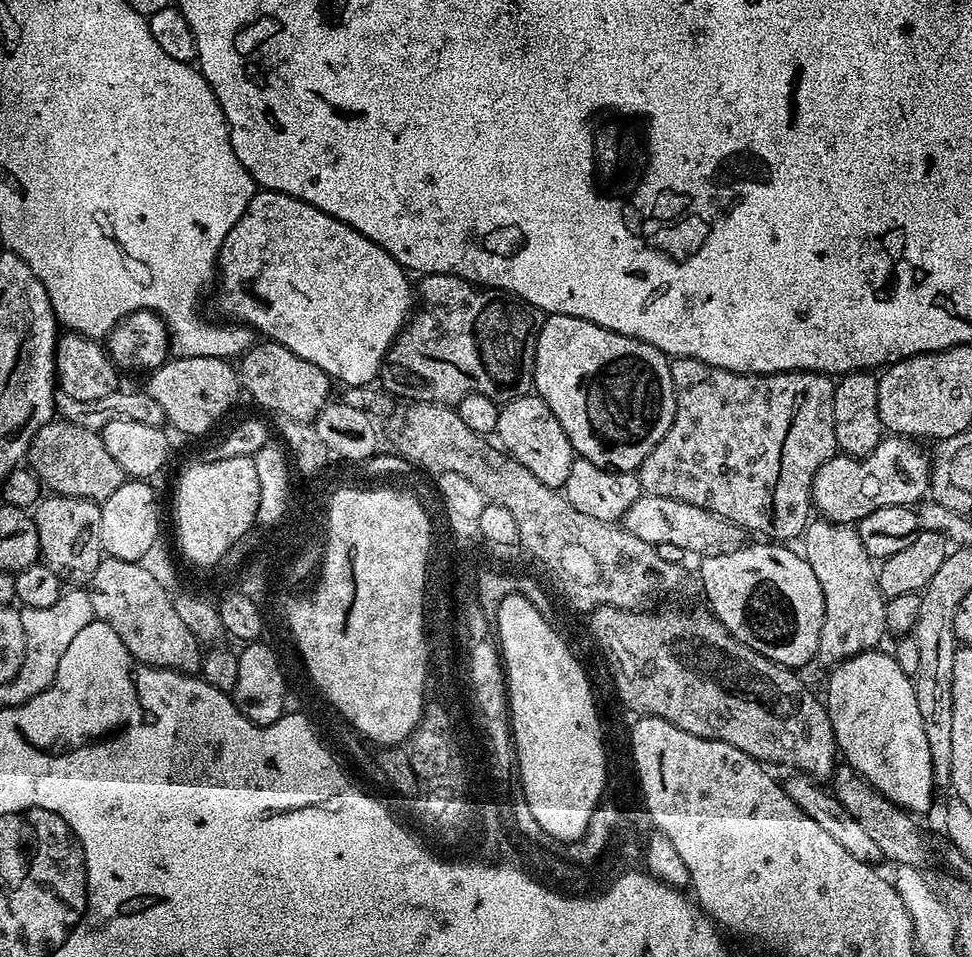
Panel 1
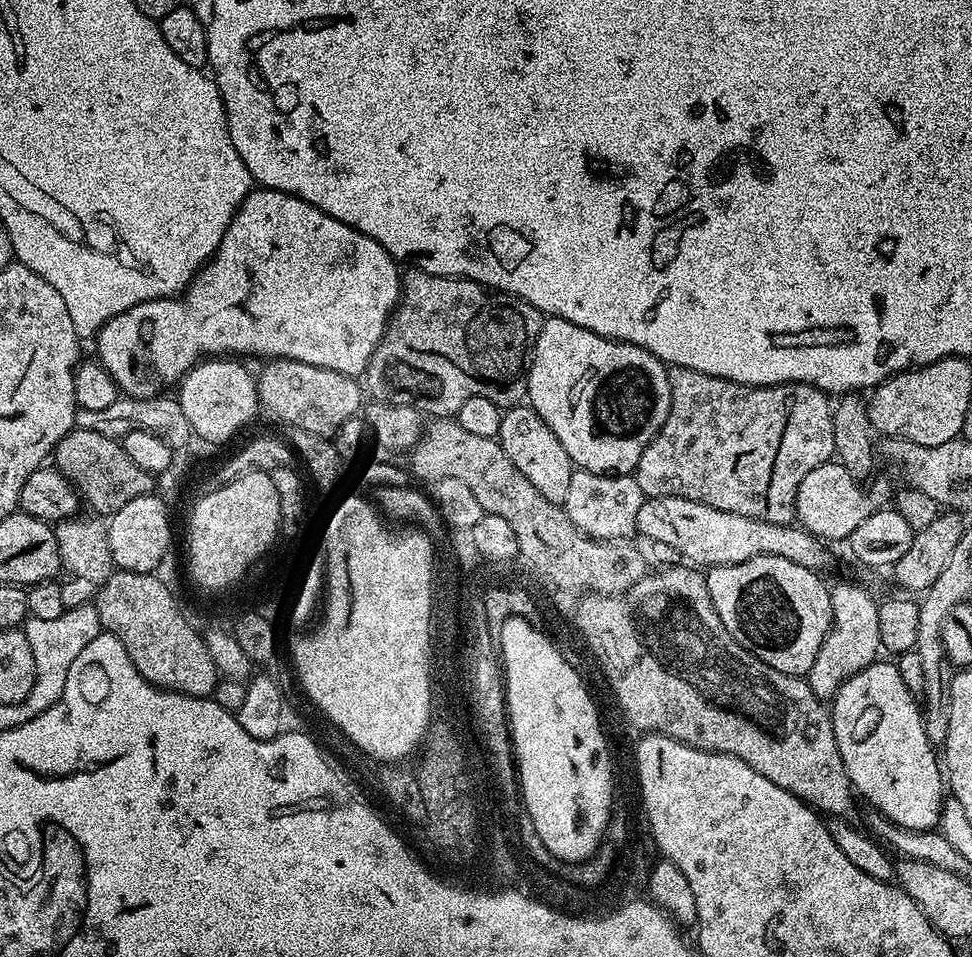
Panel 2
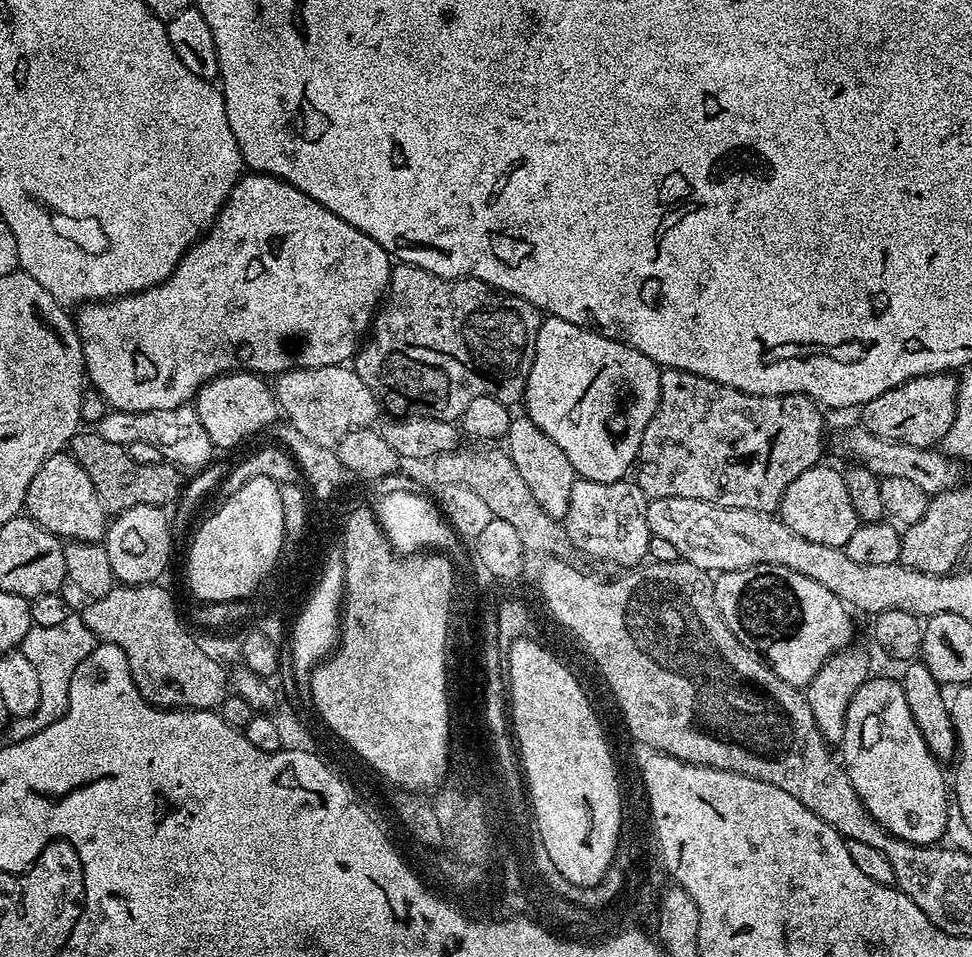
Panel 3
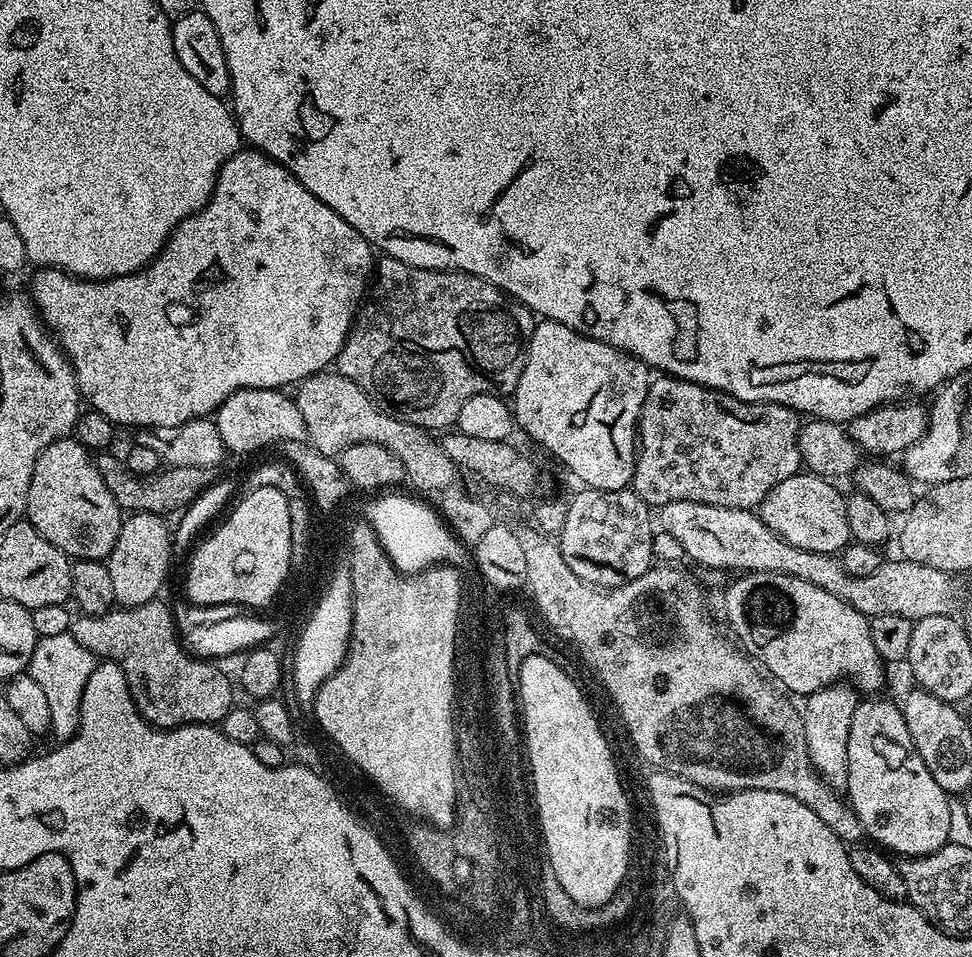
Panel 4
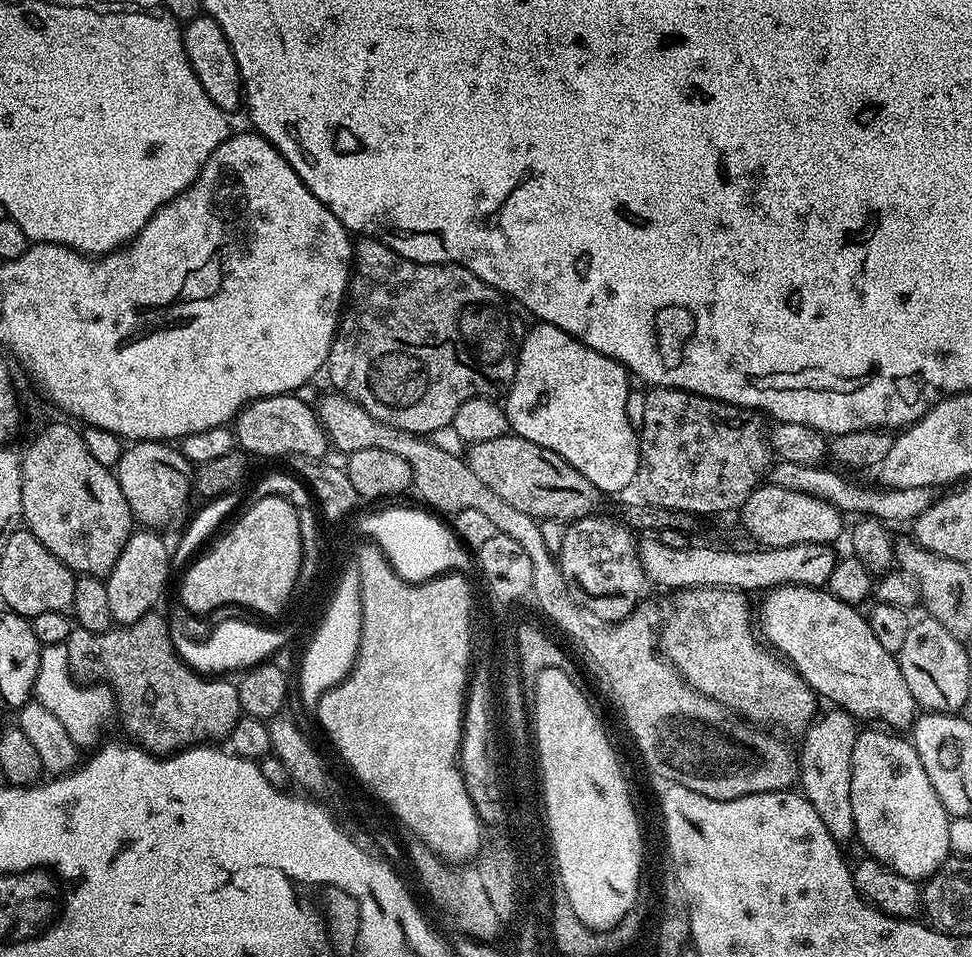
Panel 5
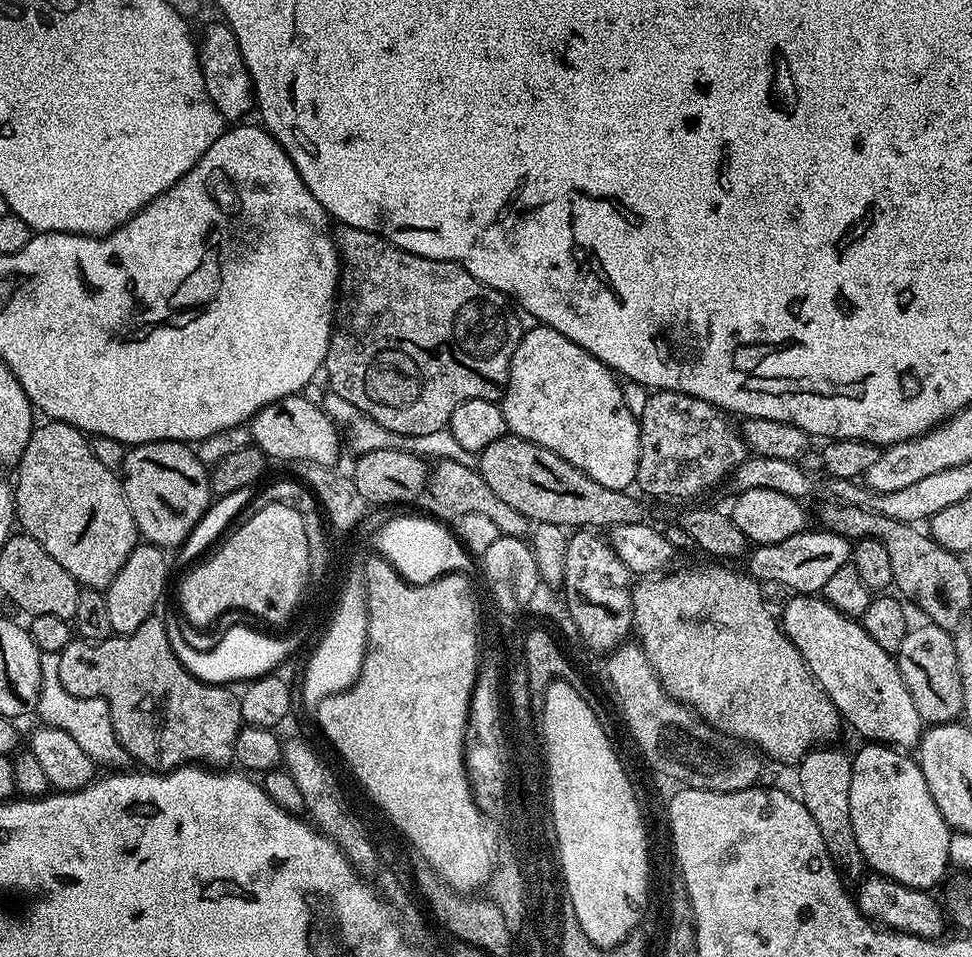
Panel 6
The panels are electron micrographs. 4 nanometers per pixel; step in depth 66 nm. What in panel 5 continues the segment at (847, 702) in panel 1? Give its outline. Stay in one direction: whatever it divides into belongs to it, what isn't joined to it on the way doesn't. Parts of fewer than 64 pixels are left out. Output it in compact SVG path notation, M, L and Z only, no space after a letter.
M868 726L859 733L854 742L852 759L852 781L850 782L850 806L854 814L856 827L855 839L865 848L867 855L894 869L898 874L917 882L923 882L933 876L943 866L950 855L950 830L948 811L938 802L930 778L918 758L911 739L902 737L892 730L880 726Z

